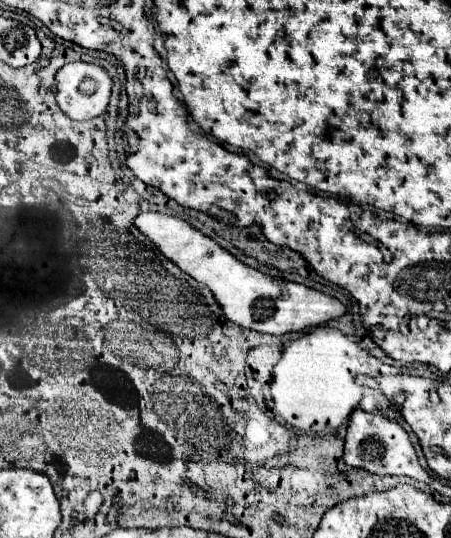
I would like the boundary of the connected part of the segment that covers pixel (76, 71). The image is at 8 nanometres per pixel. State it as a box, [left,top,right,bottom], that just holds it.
[53,63,113,121]

